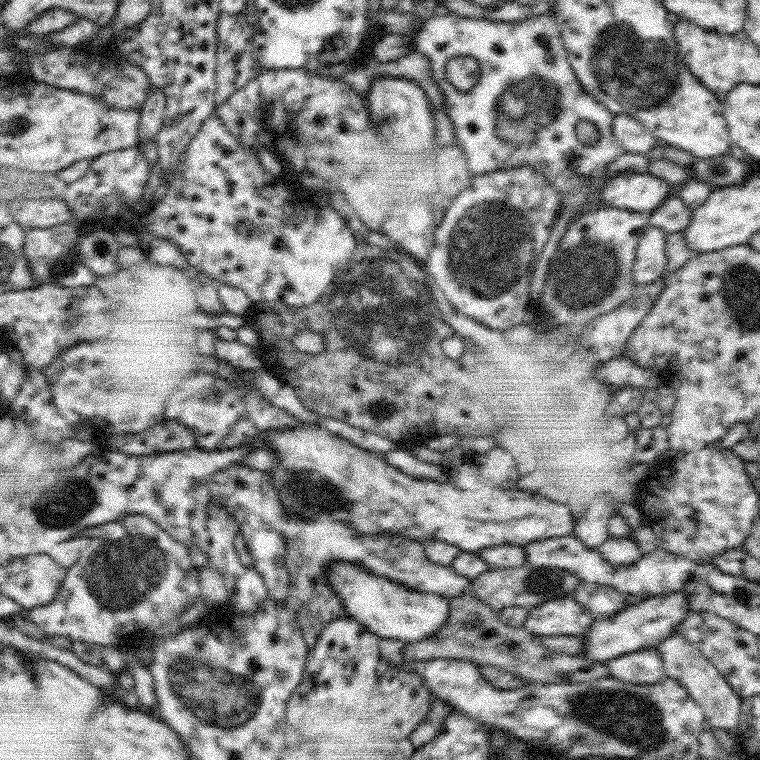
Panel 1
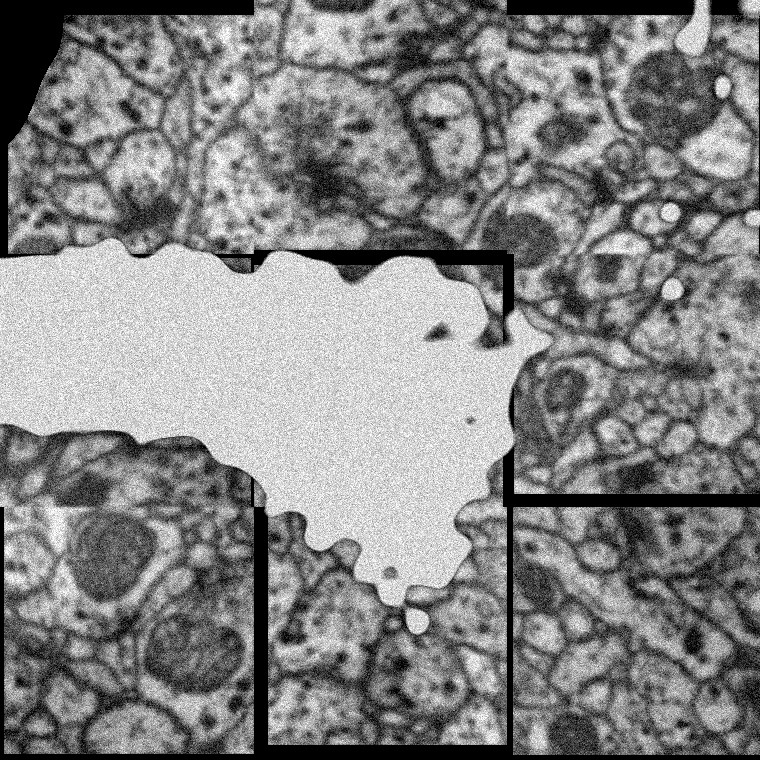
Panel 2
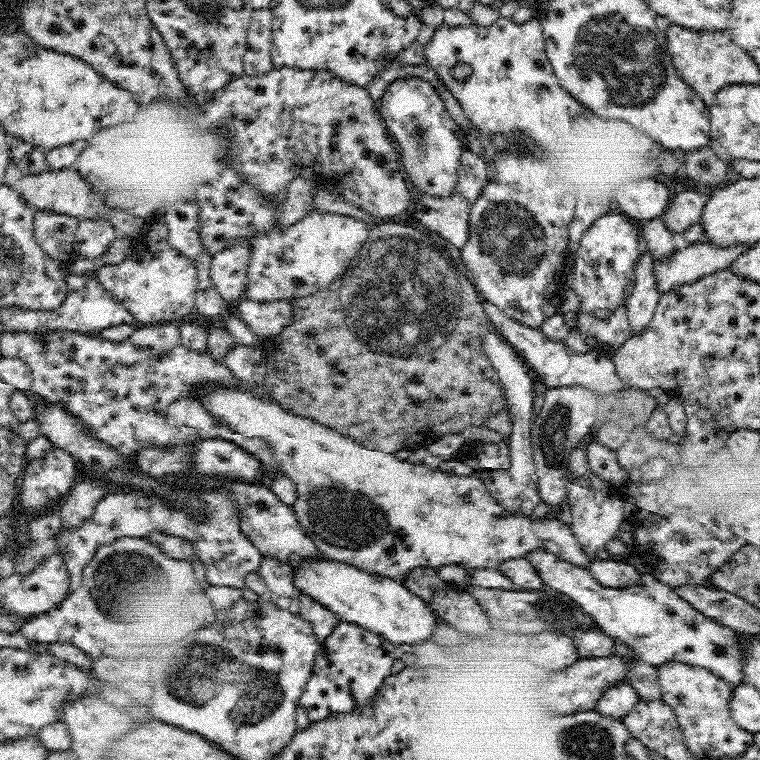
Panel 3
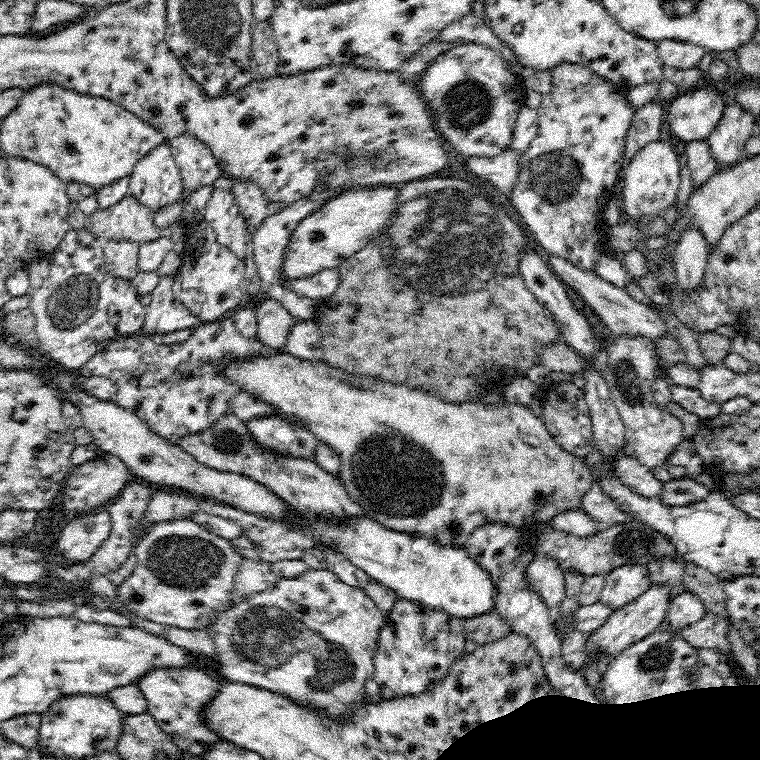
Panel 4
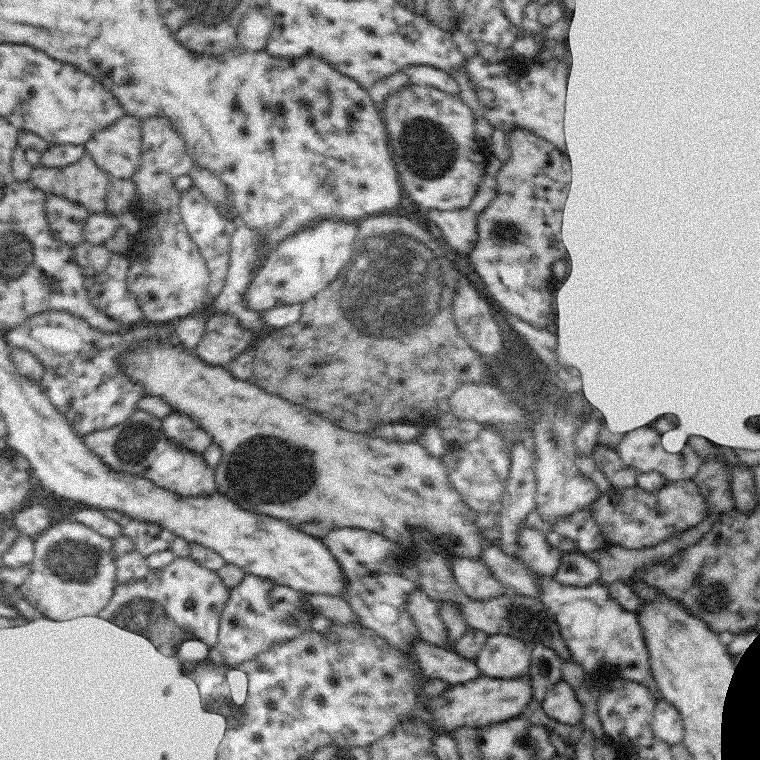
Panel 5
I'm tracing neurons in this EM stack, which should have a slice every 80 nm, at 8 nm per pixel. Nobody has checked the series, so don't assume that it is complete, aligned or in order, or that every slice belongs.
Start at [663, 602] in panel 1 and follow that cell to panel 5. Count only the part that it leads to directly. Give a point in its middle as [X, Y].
[487, 700]

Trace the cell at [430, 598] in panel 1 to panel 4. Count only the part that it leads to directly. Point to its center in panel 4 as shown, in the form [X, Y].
[414, 569]

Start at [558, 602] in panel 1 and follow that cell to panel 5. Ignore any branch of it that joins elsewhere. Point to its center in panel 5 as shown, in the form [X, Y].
[503, 656]

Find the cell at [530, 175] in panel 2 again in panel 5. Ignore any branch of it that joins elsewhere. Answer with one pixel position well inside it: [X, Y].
[531, 95]

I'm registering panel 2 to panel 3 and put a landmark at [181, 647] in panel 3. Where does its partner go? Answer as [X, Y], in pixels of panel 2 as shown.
[158, 618]

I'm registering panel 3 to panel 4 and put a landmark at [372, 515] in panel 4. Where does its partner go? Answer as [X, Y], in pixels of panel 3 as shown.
[314, 547]

